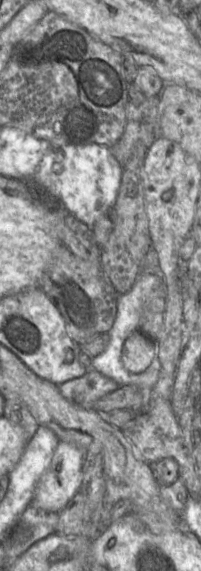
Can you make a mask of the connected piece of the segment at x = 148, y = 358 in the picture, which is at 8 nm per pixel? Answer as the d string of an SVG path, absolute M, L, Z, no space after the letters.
M142 331L131 333L124 342L121 361L131 373L142 373L157 355L157 347L152 339Z

